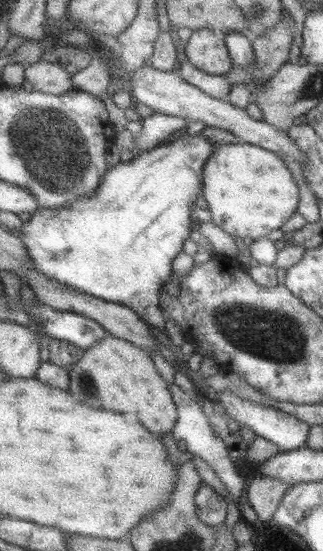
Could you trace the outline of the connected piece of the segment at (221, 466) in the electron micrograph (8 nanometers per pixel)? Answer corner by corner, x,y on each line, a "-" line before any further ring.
177,383
169,384
172,396
176,401
176,408
179,412
176,426
173,427
173,436
178,443
182,445
185,452
190,452
194,456
203,458
209,466
216,472
217,476
224,482
228,490
228,498
233,500
237,507
243,492
247,488
245,478
241,472
235,467
234,461
230,458
228,448
221,437
213,430
211,423
208,421
207,415
202,409
201,401
191,398

